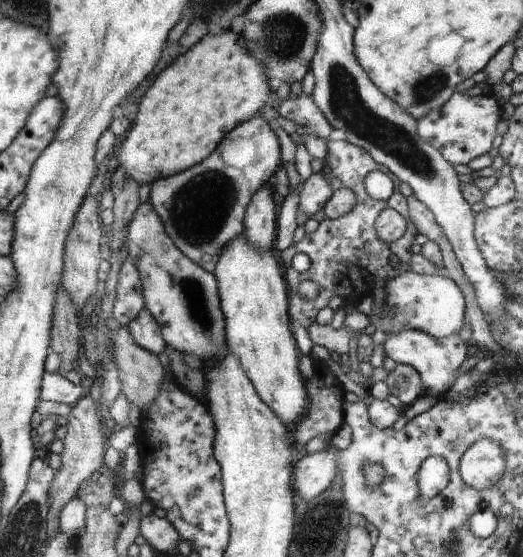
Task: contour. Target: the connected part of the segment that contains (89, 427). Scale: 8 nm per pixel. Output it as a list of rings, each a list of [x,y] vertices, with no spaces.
[[[86,392],[71,406],[71,411],[65,417],[68,420],[64,439],[62,439],[63,450],[59,454],[62,465],[55,470],[52,483],[49,487],[49,512],[47,513],[48,538],[59,529],[59,515],[61,509],[77,495],[81,481],[91,477],[94,471],[102,470],[104,466],[104,438],[100,433],[100,408],[92,397]]]

